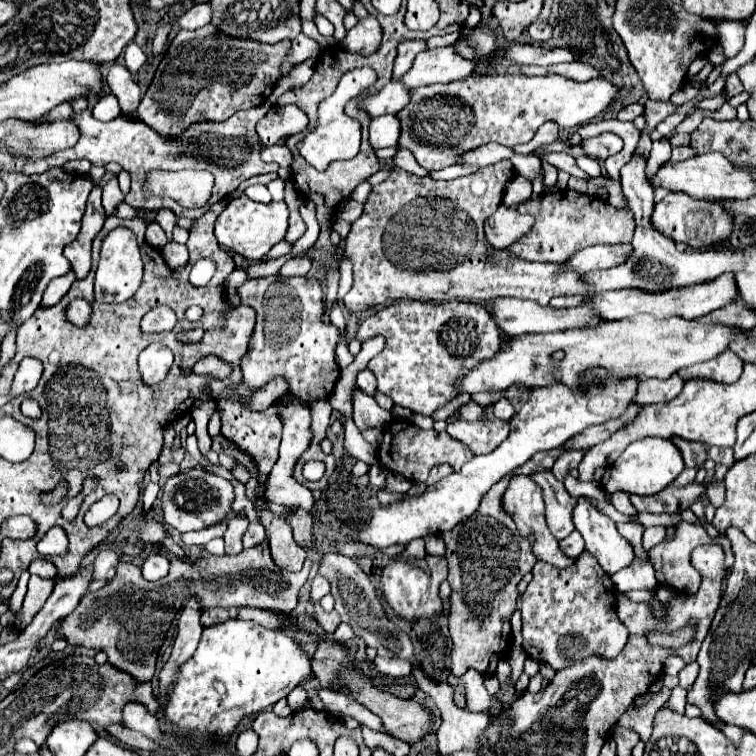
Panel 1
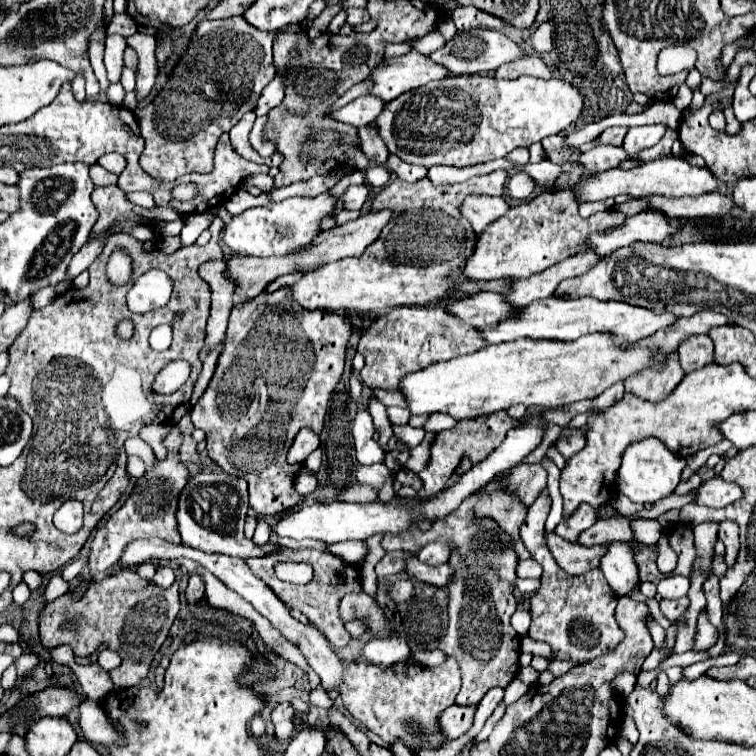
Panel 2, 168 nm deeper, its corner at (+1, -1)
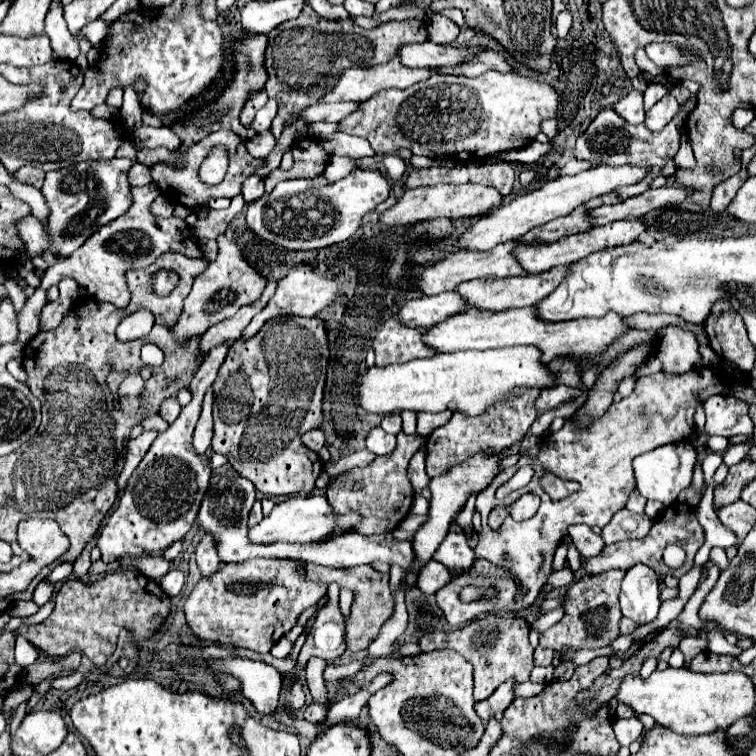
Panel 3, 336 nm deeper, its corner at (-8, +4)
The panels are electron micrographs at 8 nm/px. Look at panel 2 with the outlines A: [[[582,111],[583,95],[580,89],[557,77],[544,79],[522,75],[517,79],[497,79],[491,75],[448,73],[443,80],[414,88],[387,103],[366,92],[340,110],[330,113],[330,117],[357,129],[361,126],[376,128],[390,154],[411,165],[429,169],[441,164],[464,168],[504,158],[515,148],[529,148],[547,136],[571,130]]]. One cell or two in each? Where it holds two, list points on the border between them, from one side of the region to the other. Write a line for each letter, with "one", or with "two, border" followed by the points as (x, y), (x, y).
A: two, border (385, 102), (382, 109), (367, 125)

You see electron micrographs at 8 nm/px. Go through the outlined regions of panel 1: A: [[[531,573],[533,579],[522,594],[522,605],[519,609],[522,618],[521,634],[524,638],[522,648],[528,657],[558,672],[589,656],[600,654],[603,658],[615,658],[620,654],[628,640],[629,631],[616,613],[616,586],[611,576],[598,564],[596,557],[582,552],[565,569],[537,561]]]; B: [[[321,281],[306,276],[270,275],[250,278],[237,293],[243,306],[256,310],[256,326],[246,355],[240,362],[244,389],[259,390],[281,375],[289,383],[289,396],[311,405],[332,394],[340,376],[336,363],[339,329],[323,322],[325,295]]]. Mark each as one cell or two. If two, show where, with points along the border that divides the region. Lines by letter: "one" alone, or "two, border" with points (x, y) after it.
A: one
B: one

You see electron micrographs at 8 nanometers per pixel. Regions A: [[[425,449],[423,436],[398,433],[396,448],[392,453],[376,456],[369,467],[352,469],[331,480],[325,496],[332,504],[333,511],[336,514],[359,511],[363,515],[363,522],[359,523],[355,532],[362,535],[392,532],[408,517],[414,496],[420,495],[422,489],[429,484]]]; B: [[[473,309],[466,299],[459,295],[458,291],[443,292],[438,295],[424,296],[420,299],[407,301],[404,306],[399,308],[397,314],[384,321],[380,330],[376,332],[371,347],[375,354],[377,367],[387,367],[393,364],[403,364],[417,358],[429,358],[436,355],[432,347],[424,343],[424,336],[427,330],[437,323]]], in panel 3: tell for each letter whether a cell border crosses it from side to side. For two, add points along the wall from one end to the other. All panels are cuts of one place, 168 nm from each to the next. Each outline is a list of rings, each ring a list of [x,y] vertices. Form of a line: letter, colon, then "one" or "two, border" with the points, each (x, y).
A: two, border (423, 444), (409, 458), (406, 470), (407, 478), (412, 487), (411, 490), (415, 494)
B: two, border (395, 316), (405, 324), (429, 327)

